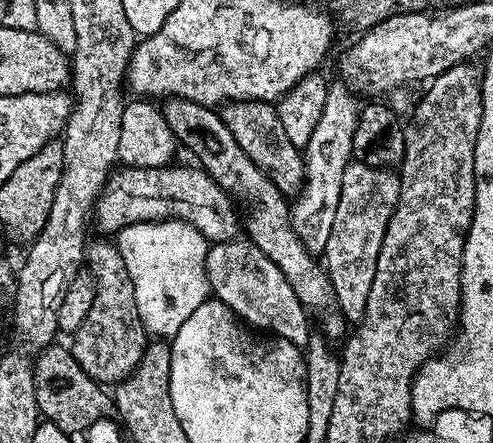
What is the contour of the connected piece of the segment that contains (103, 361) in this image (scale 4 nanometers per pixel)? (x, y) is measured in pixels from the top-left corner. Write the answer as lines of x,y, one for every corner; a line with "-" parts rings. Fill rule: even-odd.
100,239
87,246
86,261
94,268
96,294
93,306
85,321
71,338
70,348
77,365
105,387
125,381
138,367
144,354
146,330
138,315
138,303
134,299
134,283
120,250
108,239

